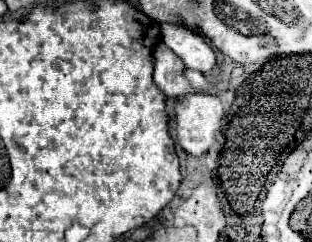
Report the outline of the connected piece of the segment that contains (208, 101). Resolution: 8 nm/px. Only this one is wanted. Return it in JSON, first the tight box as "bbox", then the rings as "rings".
{"bbox":[174,93,222,155],"rings":[[[186,93],[178,97],[174,107],[176,135],[182,149],[190,155],[206,153],[214,139],[222,119],[222,101],[208,93]]]}

